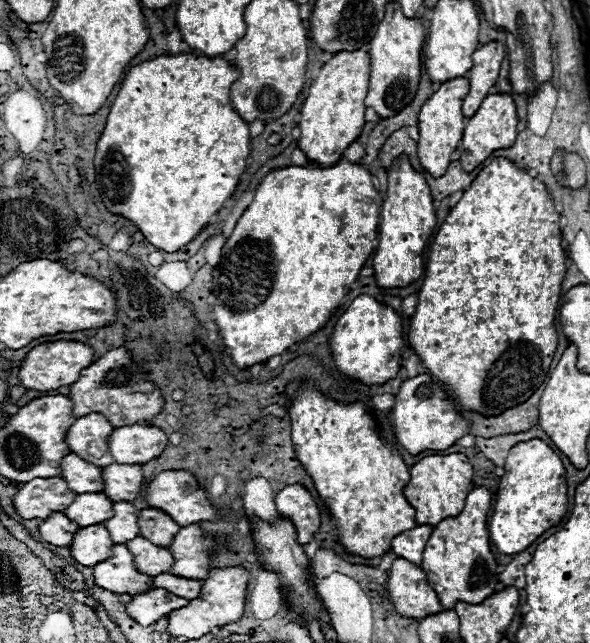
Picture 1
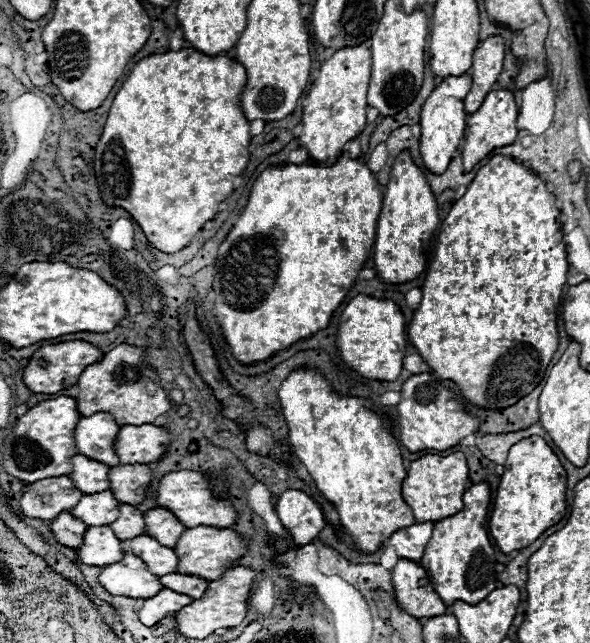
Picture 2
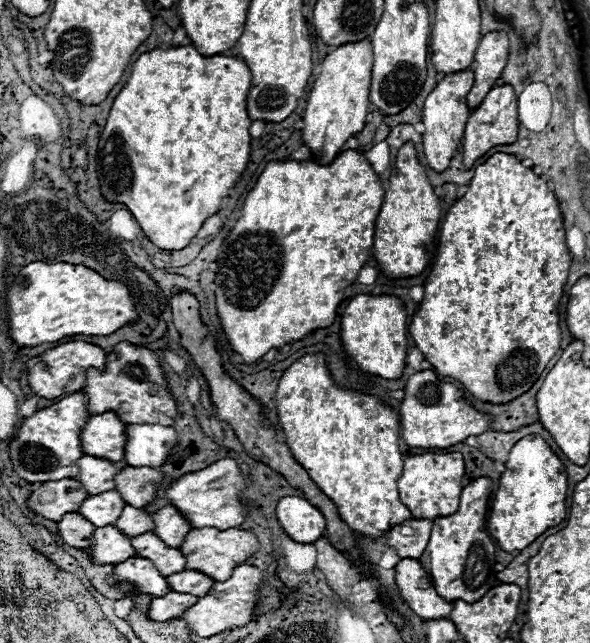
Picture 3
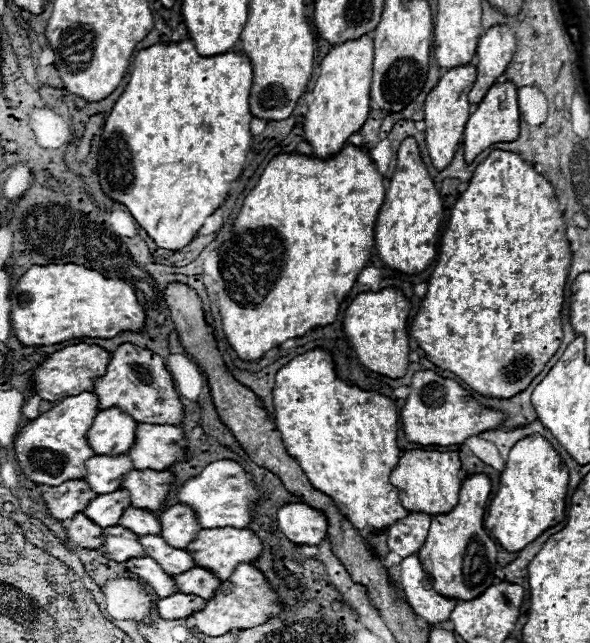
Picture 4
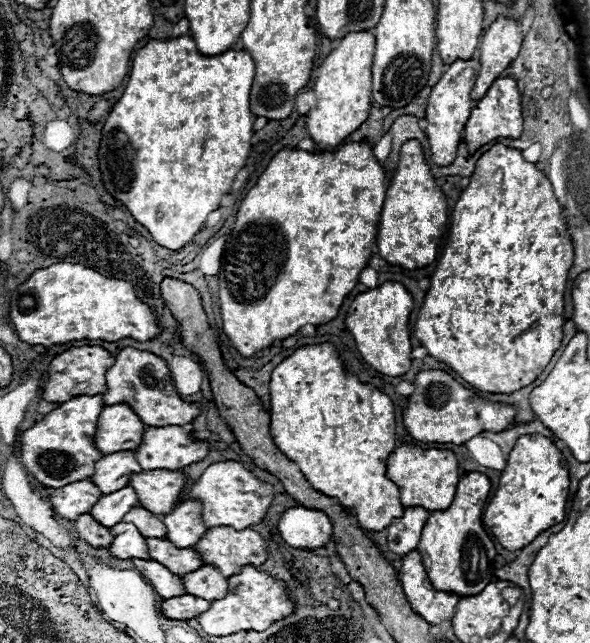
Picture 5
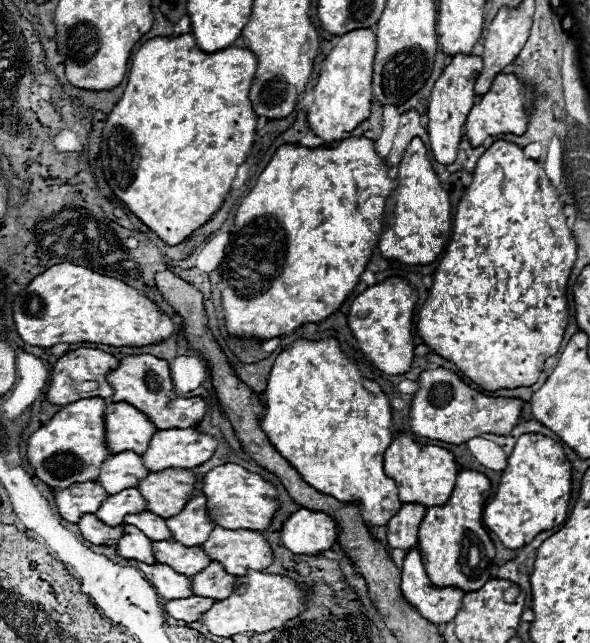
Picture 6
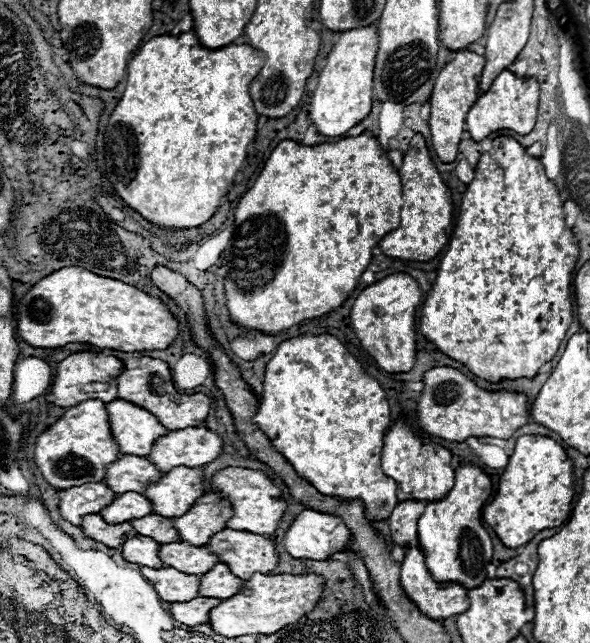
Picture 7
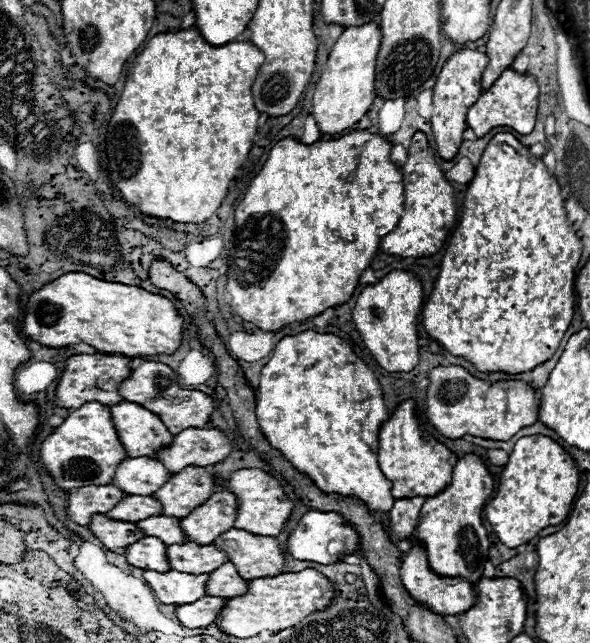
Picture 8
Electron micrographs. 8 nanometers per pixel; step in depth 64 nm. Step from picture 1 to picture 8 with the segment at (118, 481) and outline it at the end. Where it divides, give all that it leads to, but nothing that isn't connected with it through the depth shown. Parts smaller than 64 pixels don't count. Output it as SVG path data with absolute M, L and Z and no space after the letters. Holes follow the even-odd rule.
M188 466L172 474L152 496L162 504L162 514L184 518L214 492L214 478L202 466Z

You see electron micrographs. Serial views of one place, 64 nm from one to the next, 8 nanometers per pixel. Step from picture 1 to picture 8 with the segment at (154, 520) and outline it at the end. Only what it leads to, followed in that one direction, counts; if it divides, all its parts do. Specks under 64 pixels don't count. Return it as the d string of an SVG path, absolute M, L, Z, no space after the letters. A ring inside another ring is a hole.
M214 492L204 504L194 508L188 516L180 518L188 542L208 546L222 532L230 530L236 520L236 496L230 492Z

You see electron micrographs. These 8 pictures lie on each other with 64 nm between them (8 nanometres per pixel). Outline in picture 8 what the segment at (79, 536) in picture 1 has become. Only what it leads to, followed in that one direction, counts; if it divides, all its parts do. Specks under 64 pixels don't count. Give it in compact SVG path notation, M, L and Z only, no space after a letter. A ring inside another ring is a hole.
M144 536L142 540L126 546L126 560L136 568L152 568L156 572L168 572L170 564L166 558L166 546L160 540L152 540L152 536Z

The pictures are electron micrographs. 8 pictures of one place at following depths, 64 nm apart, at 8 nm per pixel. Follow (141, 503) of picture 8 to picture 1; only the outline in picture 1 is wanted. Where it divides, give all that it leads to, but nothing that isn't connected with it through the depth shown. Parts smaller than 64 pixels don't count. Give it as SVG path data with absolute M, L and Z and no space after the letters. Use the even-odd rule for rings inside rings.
M102 492L96 494L78 494L72 504L62 510L72 522L86 528L92 524L102 524L104 520L112 518L112 500L108 500Z

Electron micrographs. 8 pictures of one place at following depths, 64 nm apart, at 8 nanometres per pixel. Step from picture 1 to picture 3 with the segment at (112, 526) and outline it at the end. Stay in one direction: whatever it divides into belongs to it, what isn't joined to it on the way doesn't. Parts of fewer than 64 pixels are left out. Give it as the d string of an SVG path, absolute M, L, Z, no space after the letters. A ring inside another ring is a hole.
M124 506L124 512L120 516L120 520L116 520L114 524L124 536L128 538L134 538L138 534L144 534L144 532L152 532L154 524L150 520L150 514L144 512L142 508L134 508L134 506Z

